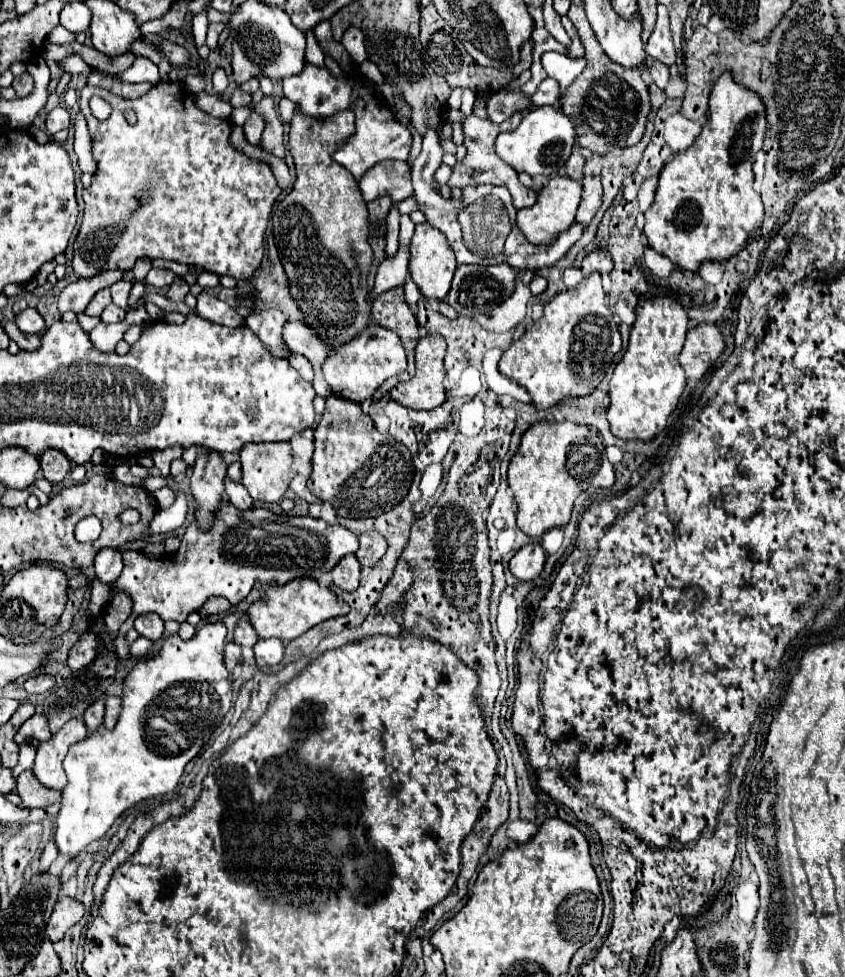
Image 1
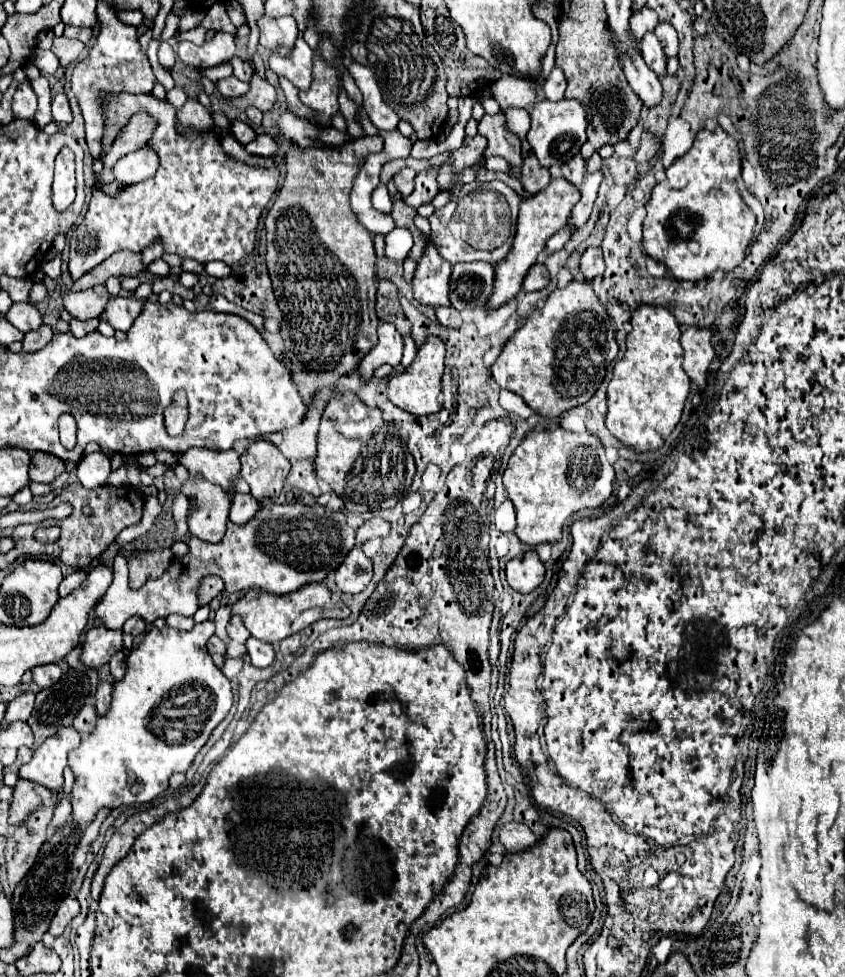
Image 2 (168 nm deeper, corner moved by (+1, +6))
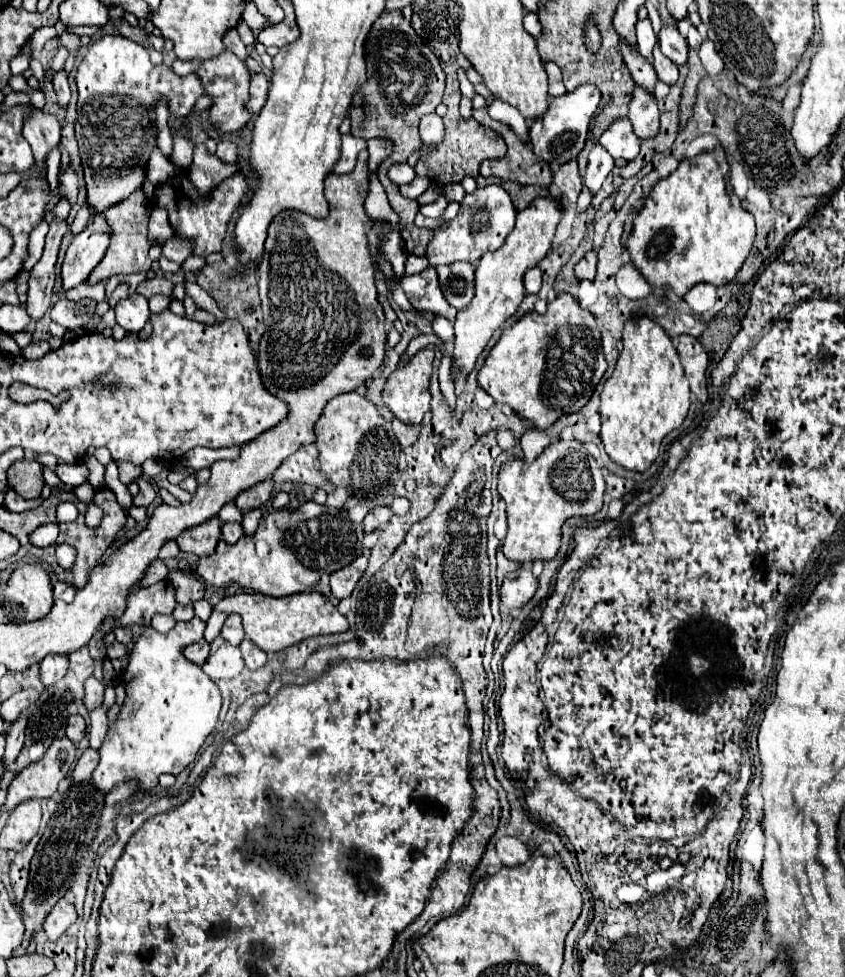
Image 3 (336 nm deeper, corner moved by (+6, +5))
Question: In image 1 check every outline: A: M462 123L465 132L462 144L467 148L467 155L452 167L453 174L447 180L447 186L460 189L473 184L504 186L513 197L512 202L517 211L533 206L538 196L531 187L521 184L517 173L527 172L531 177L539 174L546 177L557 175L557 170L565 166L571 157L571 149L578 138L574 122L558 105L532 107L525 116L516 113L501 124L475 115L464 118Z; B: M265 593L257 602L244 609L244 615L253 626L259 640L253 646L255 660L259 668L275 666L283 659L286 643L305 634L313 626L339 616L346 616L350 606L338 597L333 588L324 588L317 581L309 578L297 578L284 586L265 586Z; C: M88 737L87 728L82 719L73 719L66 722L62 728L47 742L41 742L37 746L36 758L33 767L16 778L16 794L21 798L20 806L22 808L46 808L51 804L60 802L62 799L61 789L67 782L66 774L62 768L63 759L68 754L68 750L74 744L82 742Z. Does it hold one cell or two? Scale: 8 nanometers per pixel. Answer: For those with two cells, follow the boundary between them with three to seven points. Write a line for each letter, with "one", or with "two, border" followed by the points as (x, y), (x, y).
A: two, border (523, 116), (520, 123), (514, 129), (503, 131), (494, 141), (496, 153), (517, 172)
B: two, border (259, 639), (276, 637), (284, 644)
C: two, border (30, 769), (31, 773), (44, 785), (59, 791)

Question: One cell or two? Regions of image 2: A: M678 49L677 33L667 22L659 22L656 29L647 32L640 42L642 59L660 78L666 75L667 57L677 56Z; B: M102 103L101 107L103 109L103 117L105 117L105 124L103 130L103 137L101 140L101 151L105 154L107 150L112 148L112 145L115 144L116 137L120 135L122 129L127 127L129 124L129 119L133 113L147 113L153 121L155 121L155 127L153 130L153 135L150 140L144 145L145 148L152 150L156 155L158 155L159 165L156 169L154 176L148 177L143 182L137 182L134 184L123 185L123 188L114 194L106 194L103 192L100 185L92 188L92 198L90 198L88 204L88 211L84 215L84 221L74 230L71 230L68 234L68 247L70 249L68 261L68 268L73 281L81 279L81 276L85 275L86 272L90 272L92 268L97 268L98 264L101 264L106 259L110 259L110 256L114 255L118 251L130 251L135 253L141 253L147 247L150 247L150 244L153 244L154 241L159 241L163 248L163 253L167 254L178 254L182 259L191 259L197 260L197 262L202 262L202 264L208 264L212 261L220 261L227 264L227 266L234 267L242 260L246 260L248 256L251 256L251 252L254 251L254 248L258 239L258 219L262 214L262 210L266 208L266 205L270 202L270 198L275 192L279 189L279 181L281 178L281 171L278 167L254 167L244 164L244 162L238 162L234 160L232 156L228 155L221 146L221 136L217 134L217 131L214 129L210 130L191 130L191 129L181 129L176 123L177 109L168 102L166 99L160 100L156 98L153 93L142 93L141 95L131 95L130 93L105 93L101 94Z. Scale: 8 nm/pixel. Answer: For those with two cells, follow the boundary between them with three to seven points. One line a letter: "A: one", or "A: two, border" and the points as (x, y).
A: two, border (654, 31), (653, 34), (660, 43), (666, 57)
B: one

